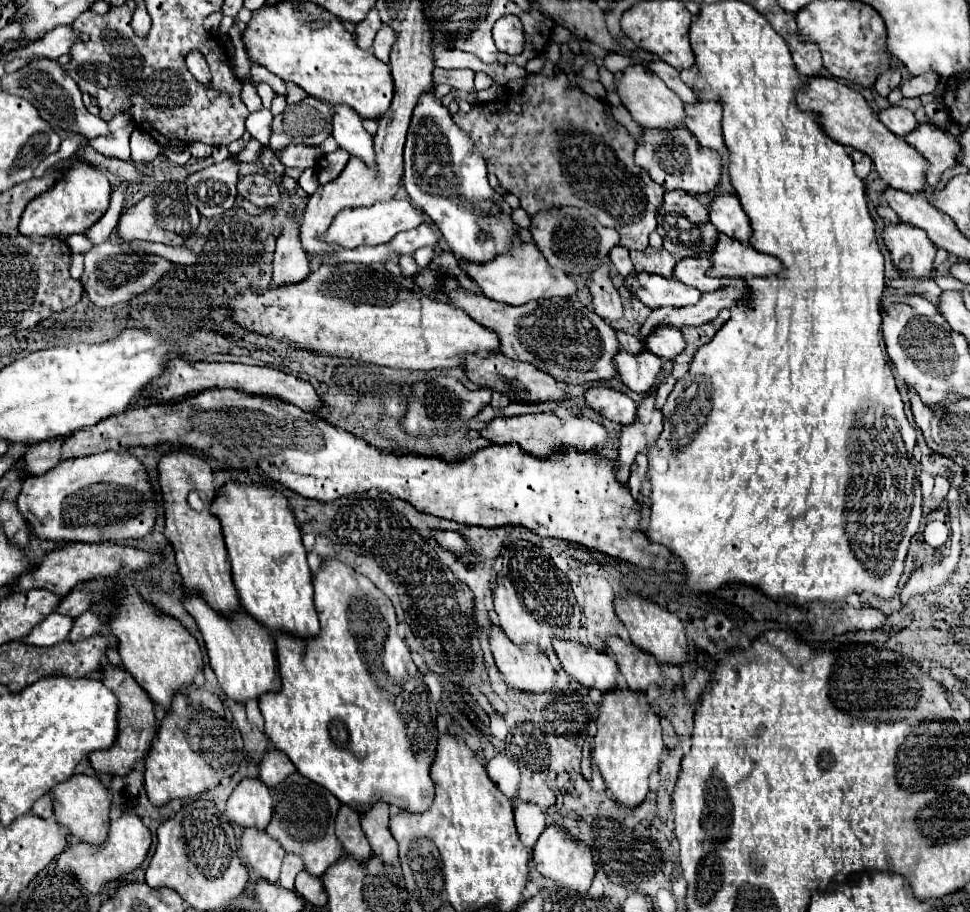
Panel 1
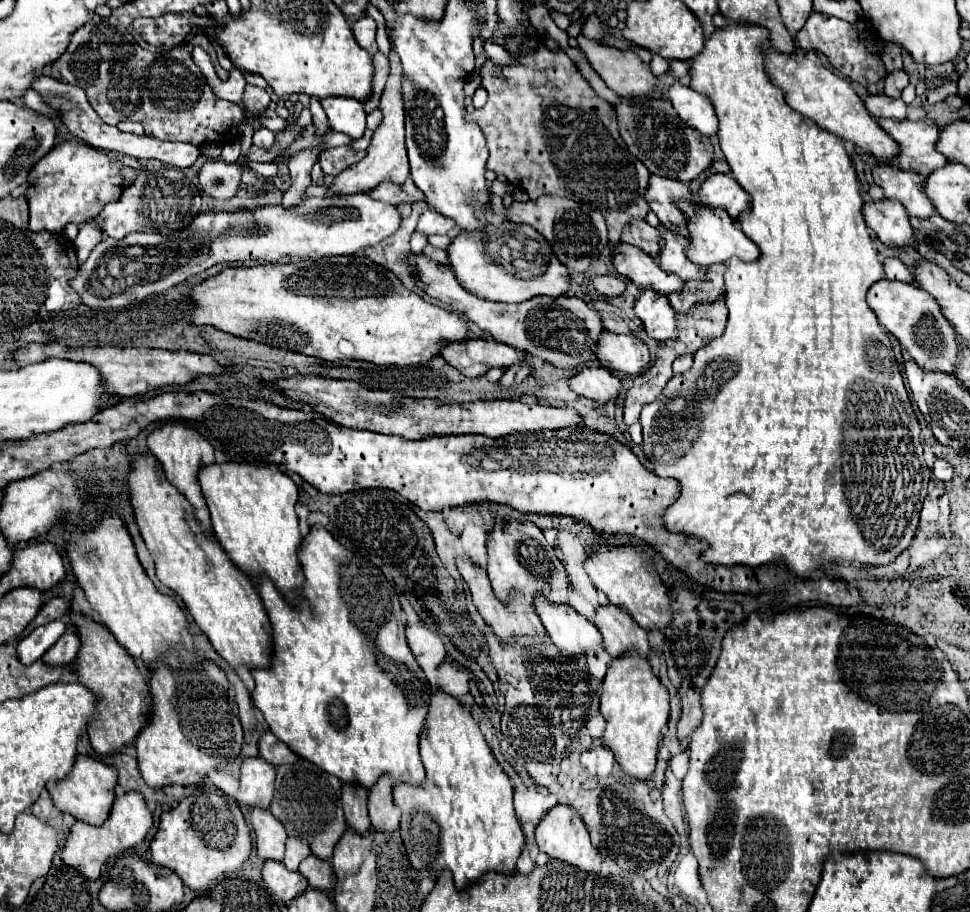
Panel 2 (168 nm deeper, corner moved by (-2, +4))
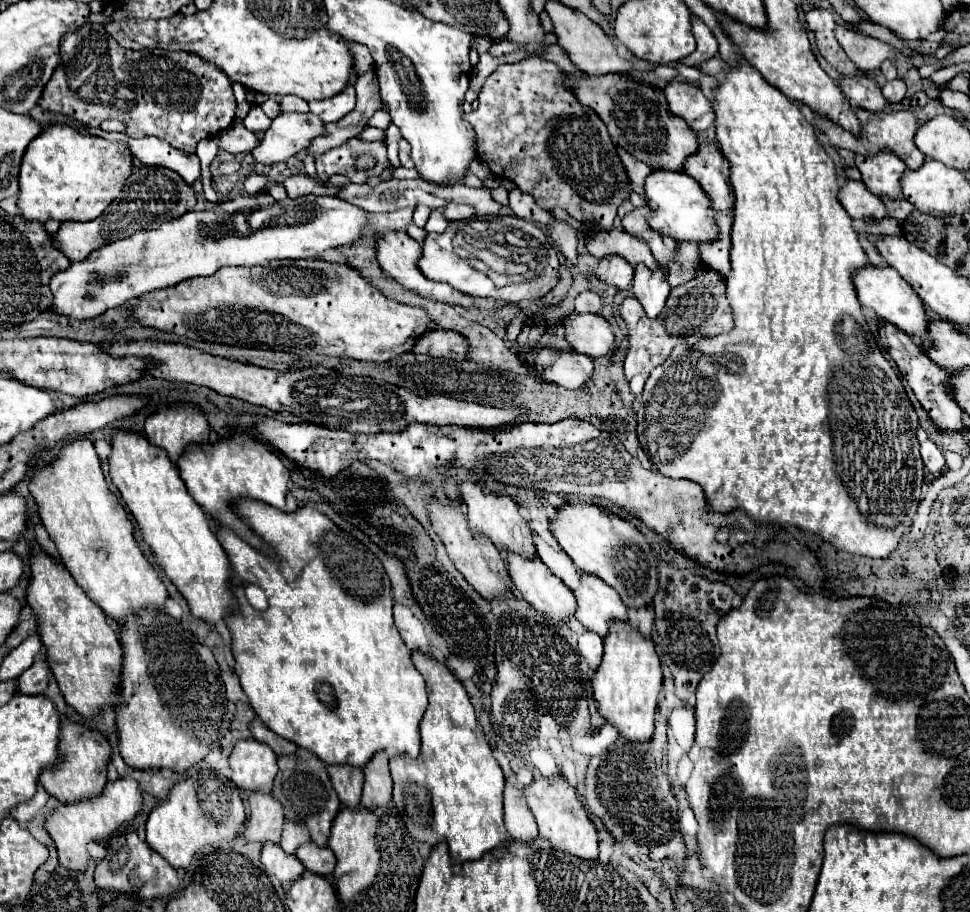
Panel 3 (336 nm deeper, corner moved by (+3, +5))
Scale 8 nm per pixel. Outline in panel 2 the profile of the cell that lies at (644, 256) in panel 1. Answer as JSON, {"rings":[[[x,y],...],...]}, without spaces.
{"rings":[[[643,219],[625,227],[621,241],[637,249],[643,249],[651,257],[659,257],[659,249],[663,249],[663,237],[659,237],[659,229],[647,225]]]}

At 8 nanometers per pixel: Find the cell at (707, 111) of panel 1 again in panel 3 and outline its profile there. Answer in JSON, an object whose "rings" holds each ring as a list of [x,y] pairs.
{"rings":[[[670,80],[664,88],[664,96],[670,112],[686,120],[692,130],[702,132],[714,122],[714,110],[710,108],[710,100],[702,94],[698,86]]]}

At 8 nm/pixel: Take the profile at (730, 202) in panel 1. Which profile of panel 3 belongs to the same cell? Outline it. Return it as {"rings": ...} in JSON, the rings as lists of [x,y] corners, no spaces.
{"rings":[[[698,138],[698,152],[686,158],[686,174],[698,180],[700,188],[710,196],[710,208],[728,212],[734,208],[734,194],[730,188],[730,164],[720,148],[706,138]]]}

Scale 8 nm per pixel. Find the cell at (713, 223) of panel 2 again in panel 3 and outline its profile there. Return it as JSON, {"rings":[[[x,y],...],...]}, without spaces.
{"rings":[[[652,170],[644,182],[644,194],[652,210],[648,216],[648,224],[654,230],[664,232],[680,242],[706,242],[716,238],[718,230],[710,218],[710,212],[712,212],[710,198],[702,192],[700,184],[694,178],[690,178],[686,172]]]}

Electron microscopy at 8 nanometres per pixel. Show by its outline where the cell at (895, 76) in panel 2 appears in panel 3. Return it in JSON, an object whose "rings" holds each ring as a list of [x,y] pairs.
{"rings":[[[896,78],[896,80],[892,80],[892,82],[886,82],[886,84],[882,86],[882,94],[884,94],[884,98],[886,98],[890,104],[898,104],[898,102],[904,100],[906,84],[904,84],[900,78]]]}

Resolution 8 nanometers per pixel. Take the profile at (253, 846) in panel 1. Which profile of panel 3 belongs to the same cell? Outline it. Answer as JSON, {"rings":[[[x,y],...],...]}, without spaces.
{"rings":[[[250,794],[250,818],[244,824],[244,836],[252,842],[280,842],[284,812],[272,794]]]}

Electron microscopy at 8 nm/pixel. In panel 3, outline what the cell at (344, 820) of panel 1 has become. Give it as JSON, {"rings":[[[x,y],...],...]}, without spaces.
{"rings":[[[332,764],[332,766],[326,766],[326,770],[340,802],[350,808],[358,806],[362,796],[362,784],[364,784],[362,770],[350,768],[348,764]]]}

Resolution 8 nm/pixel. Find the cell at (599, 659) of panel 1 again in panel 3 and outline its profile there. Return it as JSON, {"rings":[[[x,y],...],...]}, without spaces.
{"rings":[[[506,552],[506,562],[508,562],[508,572],[510,578],[516,586],[516,590],[544,616],[552,618],[554,622],[562,622],[566,616],[572,616],[576,610],[576,598],[570,592],[570,588],[566,584],[562,584],[562,580],[558,580],[552,570],[542,562],[542,558],[536,554],[534,558],[526,558],[526,556],[518,556],[516,552]]]}

